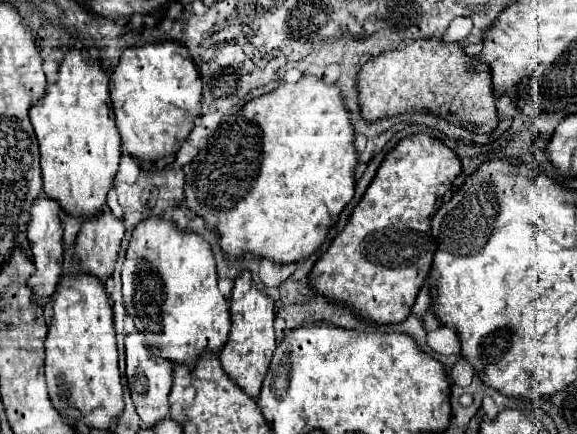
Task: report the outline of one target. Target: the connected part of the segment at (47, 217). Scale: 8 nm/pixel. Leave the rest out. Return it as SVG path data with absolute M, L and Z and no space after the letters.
M40 195L34 199L30 209L30 223L28 223L28 241L32 249L32 261L36 265L36 273L30 277L30 287L34 289L36 303L46 305L50 301L50 295L54 293L60 275L62 275L62 223L60 223L60 205L56 199L50 199L48 195Z

